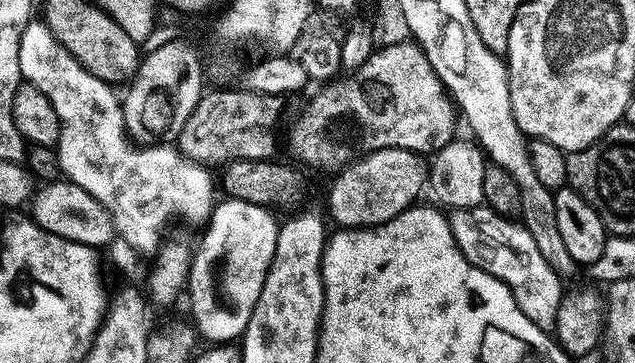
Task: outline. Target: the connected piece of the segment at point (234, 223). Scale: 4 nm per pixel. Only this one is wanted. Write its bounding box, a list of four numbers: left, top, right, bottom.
[187,200,279,343]

